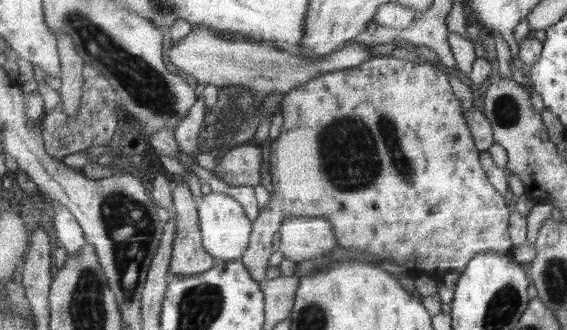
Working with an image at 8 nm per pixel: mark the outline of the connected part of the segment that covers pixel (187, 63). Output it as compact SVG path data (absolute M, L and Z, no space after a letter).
M197 26L183 41L174 43L166 53L169 65L179 73L186 72L193 75L198 80L200 88L207 85L216 86L217 88L237 86L241 89L253 90L253 92L259 94L272 95L281 92L287 95L293 89L302 87L317 77L330 72L359 67L359 65L381 56L381 54L378 54L371 57L373 53L369 52L371 51L370 46L373 45L364 45L360 41L352 40L343 49L332 51L329 55L323 56L323 59L301 59L301 55L291 55L291 53L279 50L273 44L254 42L252 40L229 41L220 39L208 26Z

